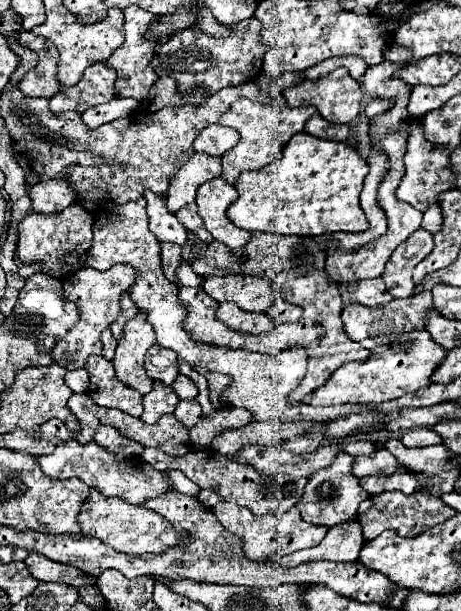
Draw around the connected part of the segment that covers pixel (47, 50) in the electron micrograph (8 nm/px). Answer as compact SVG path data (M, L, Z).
M21 29L19 41L39 55L37 65L25 73L19 83L19 89L27 97L43 97L49 99L59 91L57 67L59 67L59 51L55 45L43 37L37 37L31 31Z

